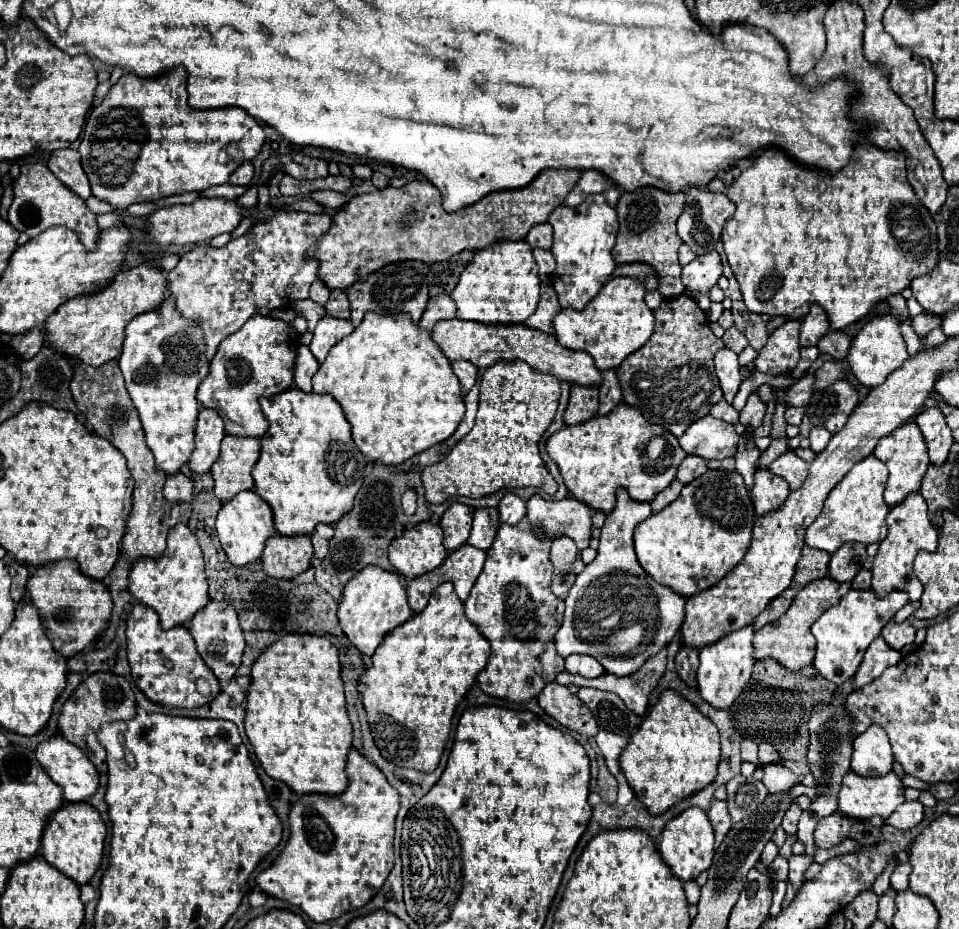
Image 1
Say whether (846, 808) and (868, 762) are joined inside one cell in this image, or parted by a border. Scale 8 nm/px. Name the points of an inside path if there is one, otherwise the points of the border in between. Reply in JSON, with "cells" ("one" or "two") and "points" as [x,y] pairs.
{"cells":"two","points":[[850,770],[855,771],[855,773],[858,773],[863,777],[880,777],[886,775],[890,770],[893,770]]}

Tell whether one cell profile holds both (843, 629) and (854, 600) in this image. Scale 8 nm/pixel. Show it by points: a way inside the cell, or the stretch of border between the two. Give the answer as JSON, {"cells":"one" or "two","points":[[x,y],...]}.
{"cells":"one","points":[[852,626]]}

